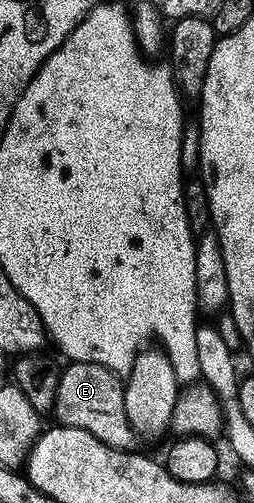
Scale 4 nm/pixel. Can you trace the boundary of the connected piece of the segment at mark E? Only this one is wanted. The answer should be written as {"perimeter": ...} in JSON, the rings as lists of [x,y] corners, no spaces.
{"perimeter":[[[87,362],[66,363],[61,368],[53,412],[61,419],[58,421],[64,427],[87,430],[95,434],[95,438],[99,438],[99,442],[107,446],[126,450],[134,447],[135,433],[129,427],[122,381],[111,370],[103,366]]]}

